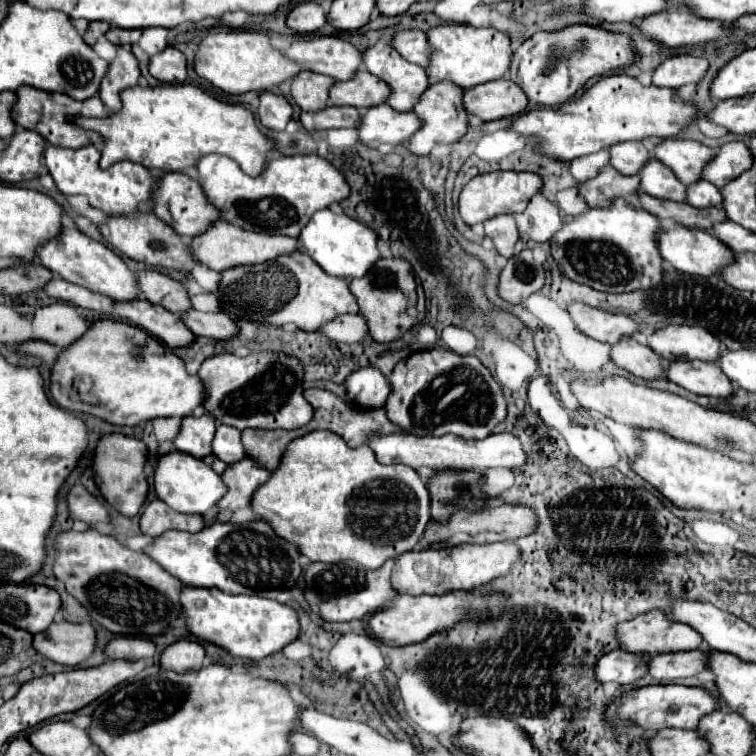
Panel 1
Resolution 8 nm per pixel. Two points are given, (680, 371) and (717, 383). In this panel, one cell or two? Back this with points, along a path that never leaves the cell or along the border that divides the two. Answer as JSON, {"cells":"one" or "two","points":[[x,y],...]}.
{"cells":"one","points":[[689,379],[709,379]]}

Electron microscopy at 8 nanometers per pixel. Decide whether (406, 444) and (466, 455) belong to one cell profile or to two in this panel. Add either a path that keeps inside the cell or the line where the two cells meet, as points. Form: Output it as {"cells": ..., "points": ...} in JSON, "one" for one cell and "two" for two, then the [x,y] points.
{"cells":"one","points":[[436,451]]}

